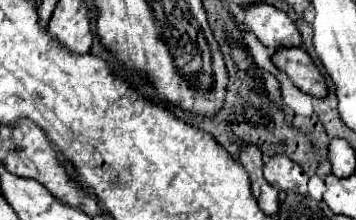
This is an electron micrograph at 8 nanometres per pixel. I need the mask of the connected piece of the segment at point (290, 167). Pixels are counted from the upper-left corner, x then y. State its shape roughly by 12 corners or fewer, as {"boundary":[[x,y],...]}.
{"boundary":[[286,154],[266,160],[264,178],[282,192],[306,192],[308,176]]}

